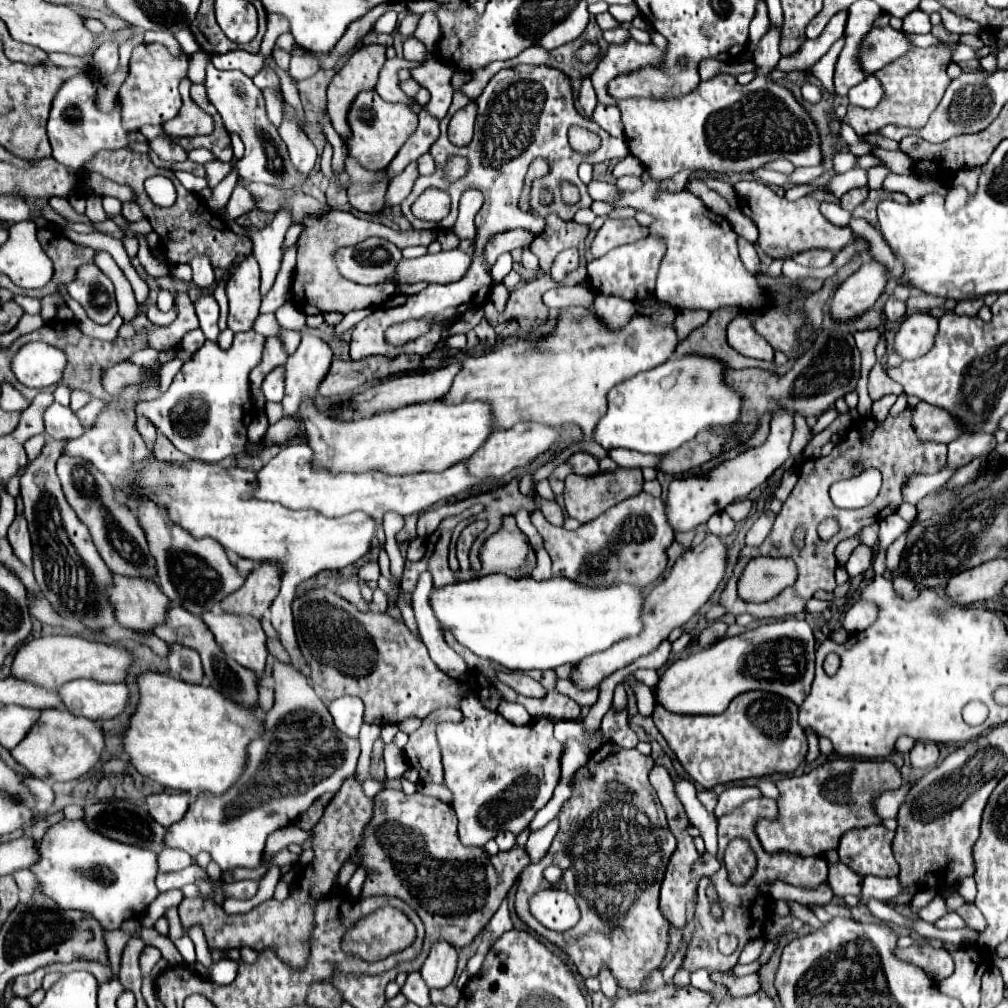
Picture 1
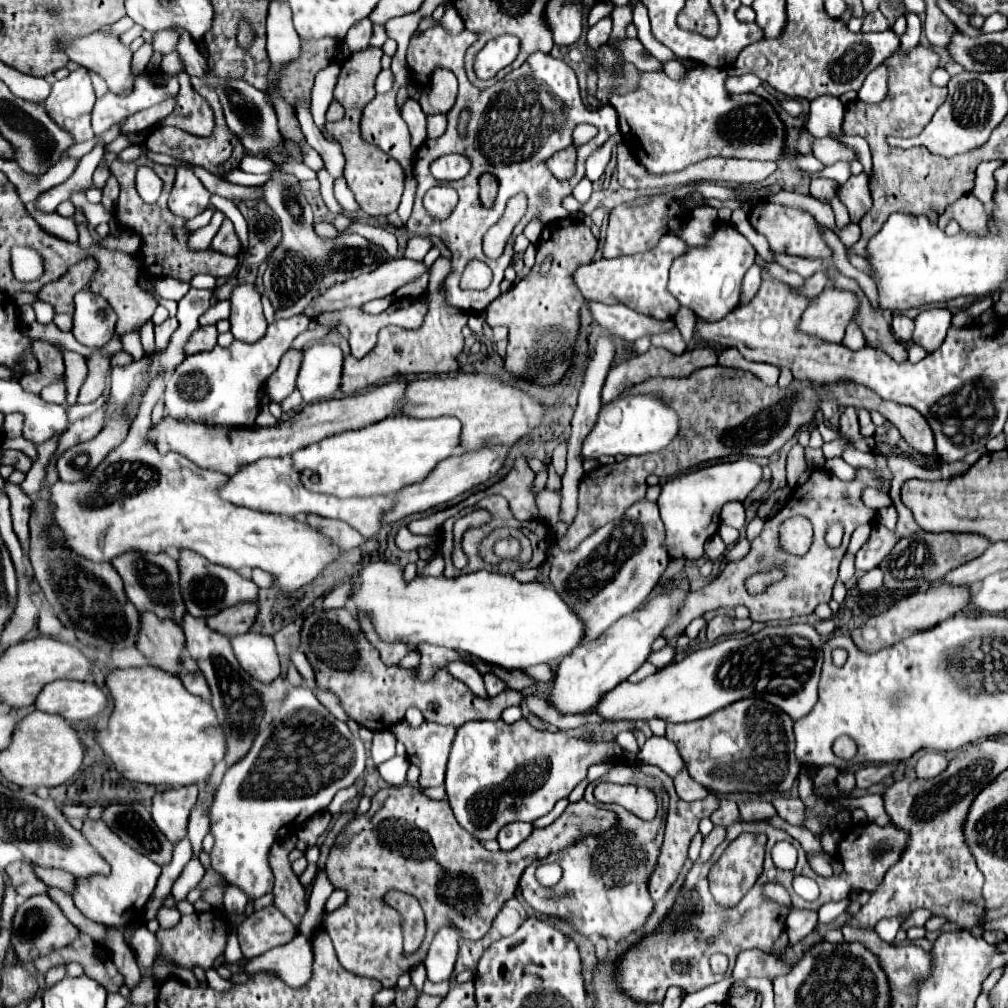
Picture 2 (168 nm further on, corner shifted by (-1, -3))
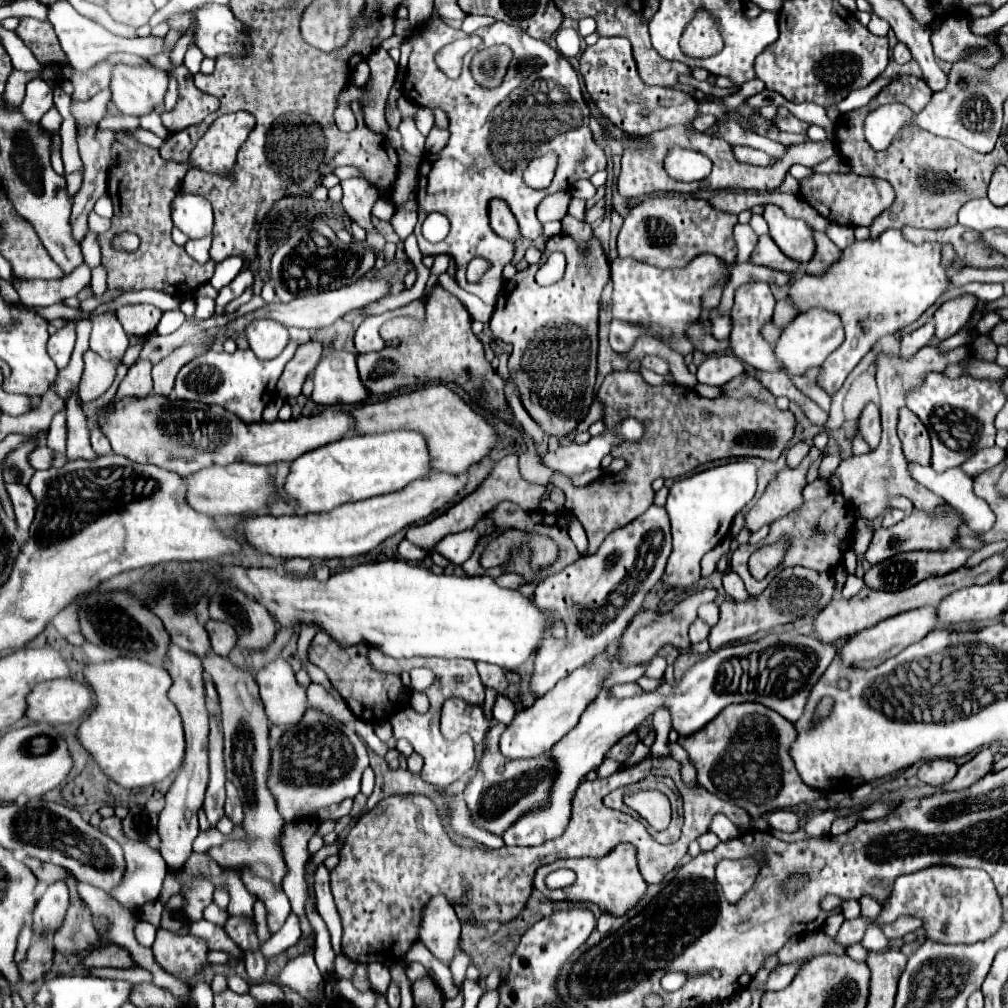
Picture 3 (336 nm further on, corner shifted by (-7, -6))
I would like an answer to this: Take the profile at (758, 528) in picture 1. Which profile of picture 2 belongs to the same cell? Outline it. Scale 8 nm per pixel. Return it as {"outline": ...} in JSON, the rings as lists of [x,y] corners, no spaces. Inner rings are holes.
{"outline":[[[739,539],[739,541],[729,549],[729,553],[725,551],[725,555],[723,555],[721,559],[723,559],[723,561],[727,561],[727,559],[729,559],[729,561],[737,561],[737,559],[741,559],[741,557],[749,551],[749,545],[751,545],[751,543],[749,543],[747,539]]]}

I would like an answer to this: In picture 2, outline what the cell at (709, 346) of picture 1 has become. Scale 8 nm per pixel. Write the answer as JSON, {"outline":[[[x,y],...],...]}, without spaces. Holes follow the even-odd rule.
{"outline":[[[697,345],[689,351],[685,351],[683,355],[673,355],[671,351],[667,351],[663,347],[651,347],[647,353],[635,355],[623,363],[611,367],[611,371],[605,379],[603,391],[601,391],[601,403],[605,405],[605,403],[615,401],[617,395],[621,391],[625,391],[625,387],[633,387],[633,385],[643,383],[647,379],[653,379],[653,377],[689,377],[693,371],[709,367],[709,365],[717,365],[717,349],[713,345]]]}

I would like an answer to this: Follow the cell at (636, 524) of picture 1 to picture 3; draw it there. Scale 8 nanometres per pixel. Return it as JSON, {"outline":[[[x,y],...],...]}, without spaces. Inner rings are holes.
{"outline":[[[653,504],[631,524],[611,532],[593,556],[579,558],[577,562],[565,566],[559,574],[547,576],[537,586],[535,604],[539,604],[541,610],[557,612],[567,626],[565,640],[545,638],[535,656],[531,688],[537,696],[549,692],[561,678],[591,662],[595,654],[613,646],[613,642],[621,638],[631,618],[641,612],[645,596],[661,580],[669,554],[669,516],[665,508]]]}

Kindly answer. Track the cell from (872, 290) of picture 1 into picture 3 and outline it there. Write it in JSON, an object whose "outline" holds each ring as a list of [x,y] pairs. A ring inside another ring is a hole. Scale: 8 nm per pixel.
{"outline":[[[811,308],[807,312],[801,312],[793,322],[787,324],[783,330],[777,346],[775,346],[775,356],[777,360],[787,368],[791,374],[805,374],[809,368],[821,366],[825,358],[841,346],[845,334],[843,334],[843,324],[839,314],[827,308]]]}

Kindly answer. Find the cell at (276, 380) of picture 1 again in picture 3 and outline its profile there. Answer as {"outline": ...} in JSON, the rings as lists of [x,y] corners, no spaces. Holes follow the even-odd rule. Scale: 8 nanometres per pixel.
{"outline":[[[307,342],[297,348],[295,356],[291,358],[291,362],[287,362],[277,382],[277,392],[281,398],[295,398],[301,394],[303,382],[307,380],[307,376],[313,372],[321,358],[321,348],[321,342]]]}

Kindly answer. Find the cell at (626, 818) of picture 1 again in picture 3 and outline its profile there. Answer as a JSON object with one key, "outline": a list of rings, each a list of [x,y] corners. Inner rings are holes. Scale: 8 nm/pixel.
{"outline":[[[619,844],[613,852],[609,852],[605,858],[599,858],[599,860],[595,860],[595,858],[557,860],[553,864],[541,866],[537,870],[537,874],[535,874],[533,886],[549,900],[555,900],[555,902],[561,902],[561,900],[593,902],[593,904],[599,906],[601,912],[607,912],[607,914],[611,914],[615,918],[621,918],[621,916],[629,914],[639,904],[639,900],[643,898],[643,894],[647,890],[647,884],[641,878],[641,872],[639,872],[639,866],[637,866],[637,852],[635,852],[635,848],[631,844]],[[555,868],[571,868],[577,874],[577,880],[567,888],[547,890],[543,878],[545,878],[545,874],[549,874]]]}

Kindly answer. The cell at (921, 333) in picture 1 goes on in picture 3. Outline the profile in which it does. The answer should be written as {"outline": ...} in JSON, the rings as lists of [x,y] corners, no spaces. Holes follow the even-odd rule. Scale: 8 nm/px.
{"outline":[[[963,296],[963,298],[943,302],[933,316],[935,338],[939,342],[943,342],[949,336],[953,336],[959,328],[963,328],[975,310],[975,304],[977,304],[977,300],[973,296]]]}

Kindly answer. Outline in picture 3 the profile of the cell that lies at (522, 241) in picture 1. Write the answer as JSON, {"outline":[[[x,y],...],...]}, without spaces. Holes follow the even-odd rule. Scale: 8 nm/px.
{"outline":[[[555,192],[549,194],[547,198],[543,198],[543,202],[537,206],[537,218],[541,222],[549,222],[549,220],[563,220],[563,216],[567,214],[567,206],[569,206],[571,194],[565,192]]]}

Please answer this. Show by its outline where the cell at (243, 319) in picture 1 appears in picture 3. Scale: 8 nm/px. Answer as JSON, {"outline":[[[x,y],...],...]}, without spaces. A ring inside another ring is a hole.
{"outline":[[[255,320],[245,330],[247,342],[257,358],[269,360],[281,354],[281,350],[287,346],[289,334],[287,328],[283,328],[275,320]]]}

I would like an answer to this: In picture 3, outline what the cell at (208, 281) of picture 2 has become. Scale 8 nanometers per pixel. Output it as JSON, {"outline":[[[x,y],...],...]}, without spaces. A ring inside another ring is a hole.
{"outline":[[[234,256],[233,258],[227,258],[227,260],[219,262],[219,266],[215,268],[213,278],[209,280],[211,286],[213,286],[215,290],[221,290],[223,286],[227,286],[227,284],[241,272],[243,262],[245,262],[243,256]]]}

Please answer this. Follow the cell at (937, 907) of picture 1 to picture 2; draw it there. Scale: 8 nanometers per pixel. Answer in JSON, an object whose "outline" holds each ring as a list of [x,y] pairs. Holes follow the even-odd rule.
{"outline":[[[917,909],[913,911],[901,925],[901,929],[909,929],[909,927],[923,927],[925,921],[931,917],[931,911],[925,911],[925,909]]]}

